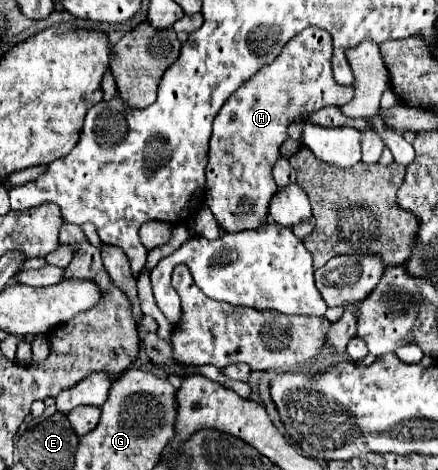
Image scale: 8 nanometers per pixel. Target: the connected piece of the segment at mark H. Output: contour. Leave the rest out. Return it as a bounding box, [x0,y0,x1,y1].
[206,28,354,232]

